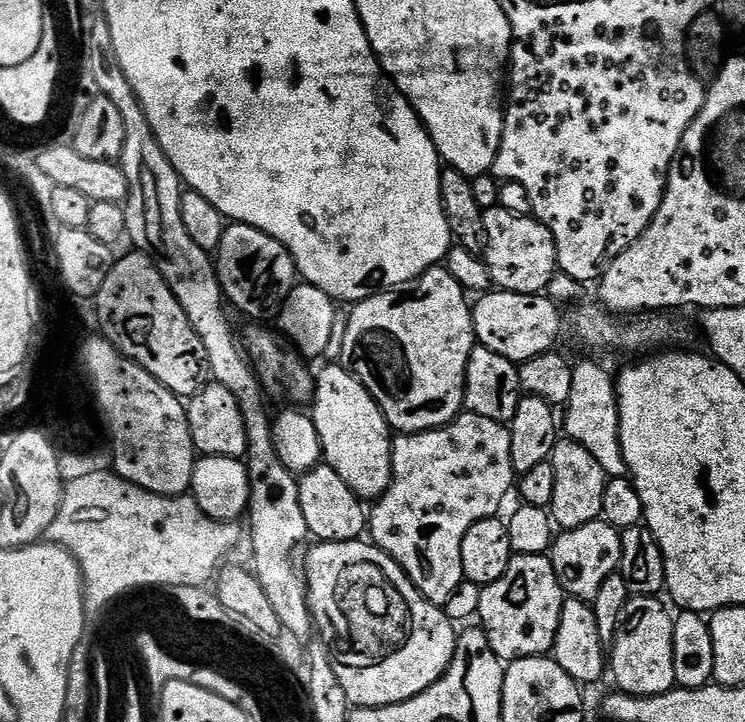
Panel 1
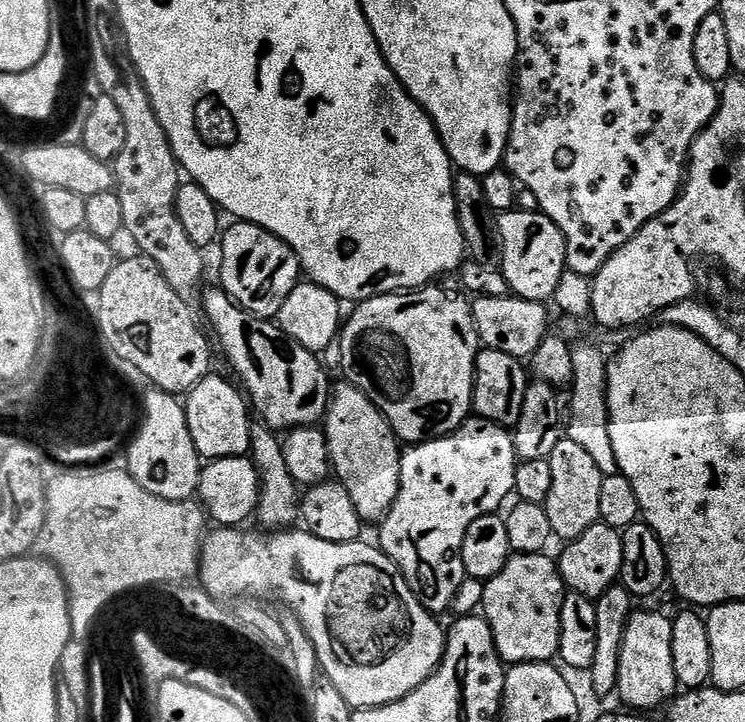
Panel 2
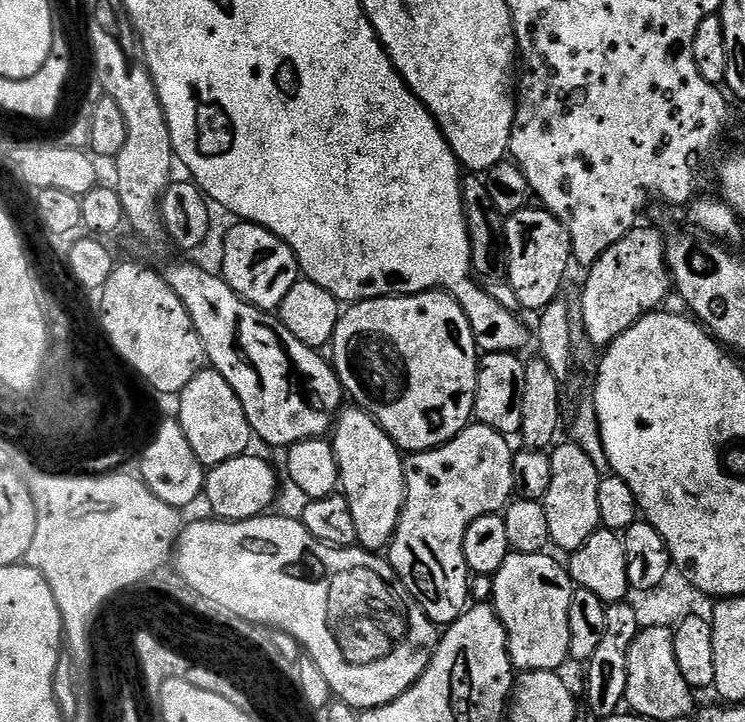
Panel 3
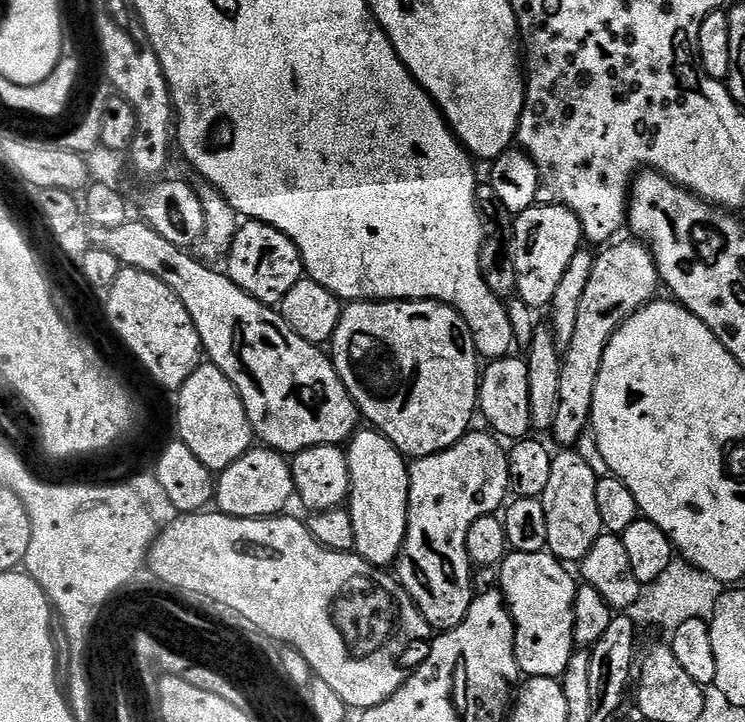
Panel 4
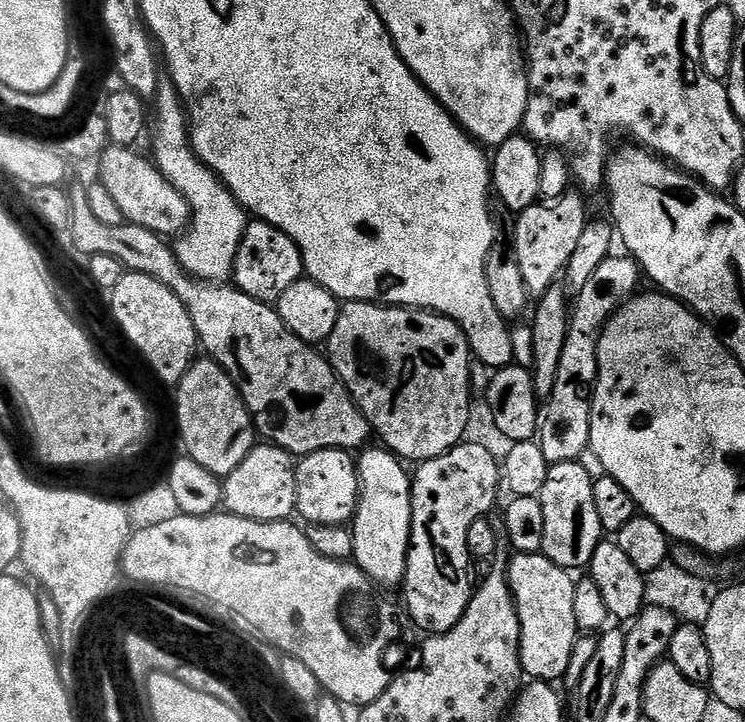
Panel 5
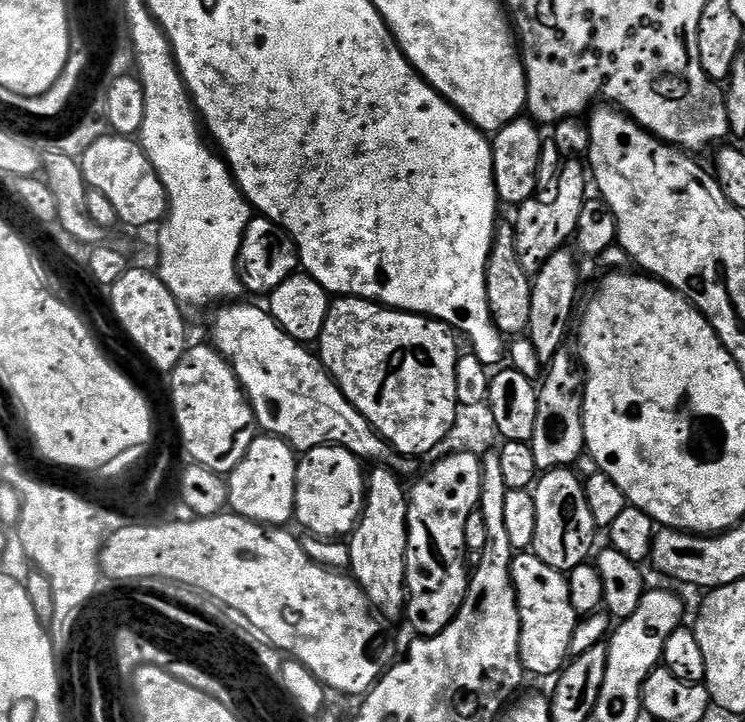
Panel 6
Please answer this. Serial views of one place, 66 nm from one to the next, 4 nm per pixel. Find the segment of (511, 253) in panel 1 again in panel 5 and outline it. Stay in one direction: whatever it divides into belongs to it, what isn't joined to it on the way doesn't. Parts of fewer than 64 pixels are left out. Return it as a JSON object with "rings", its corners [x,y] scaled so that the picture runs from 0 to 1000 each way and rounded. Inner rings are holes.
{"rings":[[[777,265],[773,266],[760,267],[753,277],[746,277],[742,283],[713,283],[707,291],[691,301],[693,323],[685,328],[685,337],[695,357],[701,385],[706,385],[710,411],[722,413],[734,399],[742,398],[762,370],[765,352],[770,352],[776,341],[776,330],[781,330],[781,319],[792,299],[791,295],[784,295],[785,273]]]}

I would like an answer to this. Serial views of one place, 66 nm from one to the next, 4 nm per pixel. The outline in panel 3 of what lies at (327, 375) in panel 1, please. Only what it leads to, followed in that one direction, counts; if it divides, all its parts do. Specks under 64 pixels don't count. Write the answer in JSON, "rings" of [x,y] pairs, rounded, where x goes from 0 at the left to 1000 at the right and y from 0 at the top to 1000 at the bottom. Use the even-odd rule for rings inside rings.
{"rings":[[[477,562],[467,564],[455,572],[443,614],[454,640],[456,676],[467,691],[475,730],[481,733],[478,753],[509,766],[525,753],[542,705],[548,683],[542,666],[544,633],[495,571]]]}

